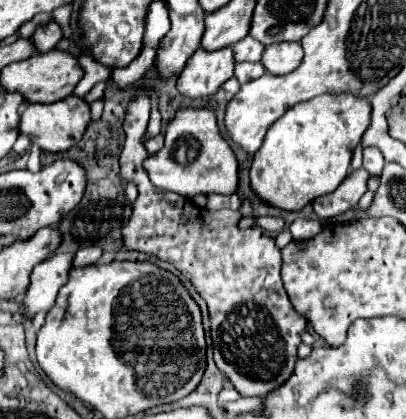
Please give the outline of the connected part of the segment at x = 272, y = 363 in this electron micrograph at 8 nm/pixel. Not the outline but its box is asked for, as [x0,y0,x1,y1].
[120,92,306,396]

